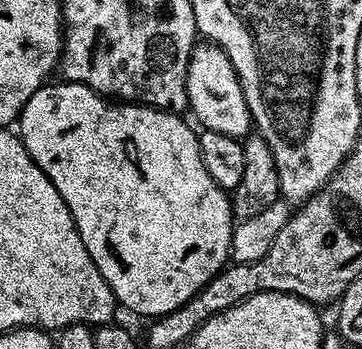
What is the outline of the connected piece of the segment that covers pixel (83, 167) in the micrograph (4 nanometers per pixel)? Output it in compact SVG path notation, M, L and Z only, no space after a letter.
M49 82L37 89L34 97L30 97L30 101L26 101L24 110L20 113L18 134L26 145L30 157L44 170L46 177L50 177L50 181L54 185L54 189L58 189L62 201L66 201L70 213L74 217L74 225L82 237L82 245L86 245L94 265L98 265L98 273L102 273L106 285L110 285L117 304L123 310L125 307L126 310L133 311L136 315L159 317L186 305L186 301L190 301L190 297L197 295L218 272L224 270L229 262L234 226L229 192L223 191L214 181L214 177L210 177L210 173L206 173L206 165L202 165L202 153L197 132L195 130L192 132L180 120L183 118L179 114L167 109L145 107L139 103L109 101L105 96L81 83L59 82Z

